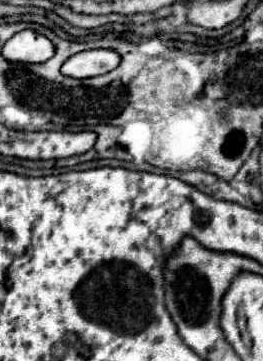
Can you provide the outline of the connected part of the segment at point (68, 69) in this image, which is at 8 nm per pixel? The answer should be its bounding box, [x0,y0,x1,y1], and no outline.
[61,48,121,78]

